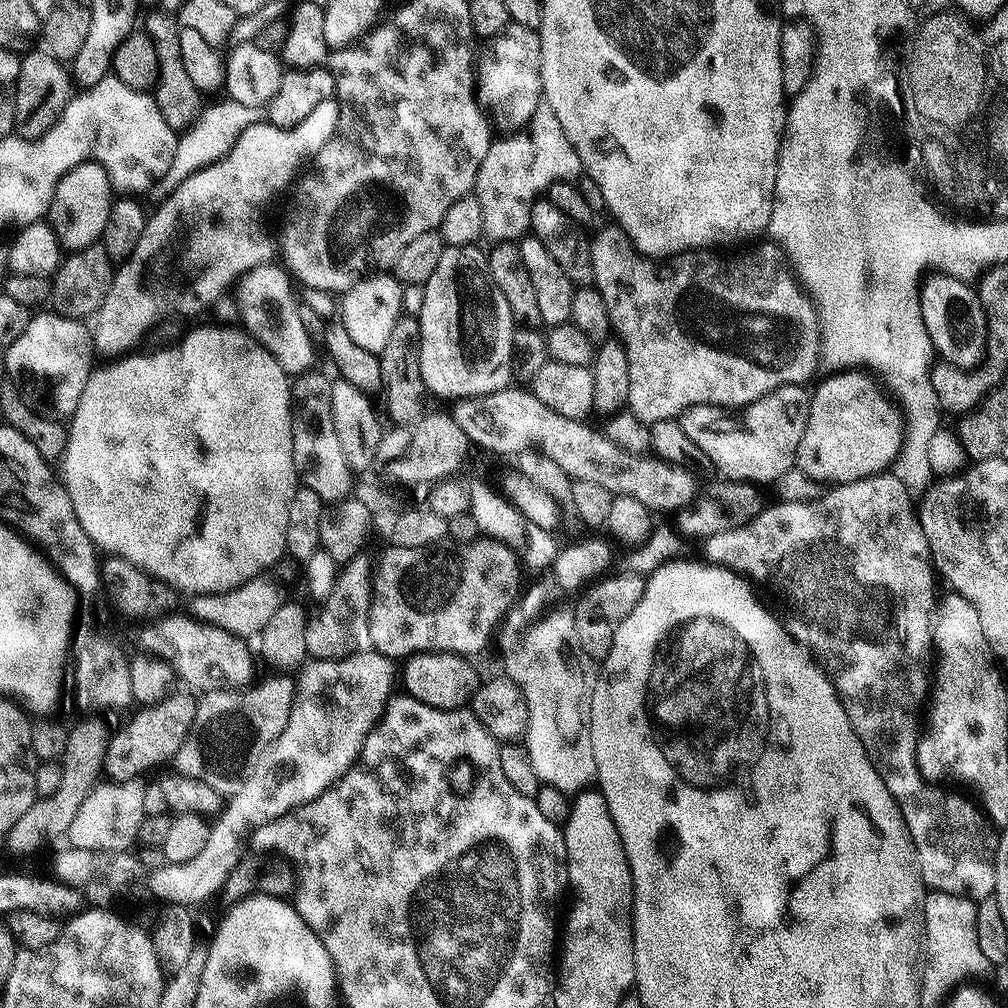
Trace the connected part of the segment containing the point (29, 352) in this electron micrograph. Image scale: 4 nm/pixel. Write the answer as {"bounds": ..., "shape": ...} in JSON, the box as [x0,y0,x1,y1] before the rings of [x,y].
{"bounds":[3,310,94,418],"shape":[[[48,310],[37,311],[32,317],[30,326],[26,326],[26,331],[11,346],[3,349],[4,368],[8,371],[7,379],[23,389],[27,399],[41,416],[68,418],[78,406],[78,398],[82,398],[82,390],[86,390],[86,382],[94,367],[92,333],[87,323],[62,316],[55,310],[44,311]]]}

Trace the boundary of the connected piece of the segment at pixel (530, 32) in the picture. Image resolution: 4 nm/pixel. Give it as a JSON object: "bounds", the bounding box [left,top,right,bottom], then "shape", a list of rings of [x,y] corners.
{"bounds":[474,23,542,133],"shape":[[[511,23],[502,34],[483,41],[482,47],[480,57],[474,60],[478,99],[488,119],[501,133],[519,132],[542,103],[540,33],[537,29]]]}

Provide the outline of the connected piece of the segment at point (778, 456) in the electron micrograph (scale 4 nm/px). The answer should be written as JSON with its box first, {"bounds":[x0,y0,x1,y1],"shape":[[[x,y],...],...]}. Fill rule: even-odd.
{"bounds":[678,384,810,486],"shape":[[[787,384],[767,392],[753,404],[744,405],[739,414],[733,414],[714,404],[688,404],[685,412],[678,416],[678,423],[686,434],[686,438],[690,438],[690,442],[694,442],[694,446],[698,446],[702,454],[706,454],[709,465],[713,469],[716,467],[724,475],[721,477],[725,481],[747,482],[757,486],[771,485],[778,478],[782,478],[782,474],[786,474],[786,470],[793,468],[796,463],[798,442],[802,442],[802,430],[806,430],[809,399],[810,392],[807,387]]]}

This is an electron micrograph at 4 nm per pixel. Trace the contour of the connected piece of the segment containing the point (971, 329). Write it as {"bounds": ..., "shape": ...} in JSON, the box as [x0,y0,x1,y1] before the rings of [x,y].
{"bounds":[919,282,985,368],"shape":[[[944,282],[948,284],[921,283],[919,319],[930,334],[930,342],[935,355],[945,364],[956,368],[976,367],[984,359],[985,333],[982,331],[982,316],[978,311],[978,296],[973,285],[968,282]]]}

